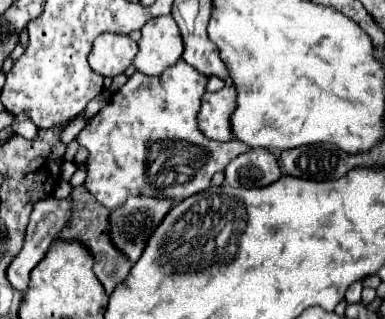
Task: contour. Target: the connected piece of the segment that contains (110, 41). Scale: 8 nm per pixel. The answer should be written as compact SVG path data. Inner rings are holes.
M102 33L100 37L96 37L88 61L96 73L104 77L116 77L124 73L124 69L132 63L136 53L138 43L132 41L128 35Z

